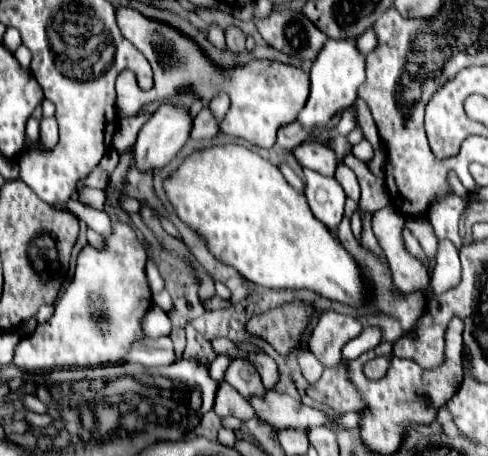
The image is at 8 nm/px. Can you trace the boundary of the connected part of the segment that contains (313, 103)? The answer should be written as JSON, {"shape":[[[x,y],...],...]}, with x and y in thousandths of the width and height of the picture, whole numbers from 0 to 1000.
{"shape":[[[670,88],[637,145],[637,206],[609,268],[629,281],[670,272],[682,250],[715,237],[732,215],[732,193],[748,180],[748,118],[736,114],[727,88]]]}

